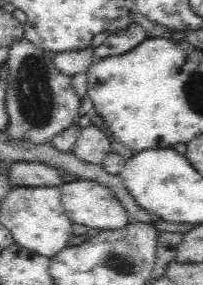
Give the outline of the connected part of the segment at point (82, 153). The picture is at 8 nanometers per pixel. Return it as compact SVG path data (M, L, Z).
M90 125L79 132L72 154L75 154L82 162L99 165L111 152L110 144L111 141L98 127Z

